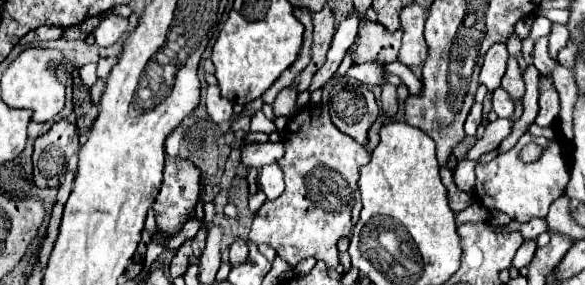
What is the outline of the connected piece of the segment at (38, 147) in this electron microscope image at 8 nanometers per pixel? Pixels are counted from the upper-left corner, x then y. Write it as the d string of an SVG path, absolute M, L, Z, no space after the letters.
M67 121L55 123L33 145L33 183L37 187L57 187L59 175L65 173L67 161L79 151L79 135L75 125Z

